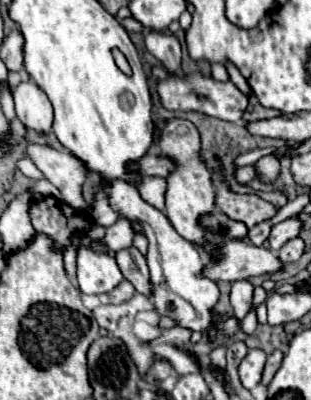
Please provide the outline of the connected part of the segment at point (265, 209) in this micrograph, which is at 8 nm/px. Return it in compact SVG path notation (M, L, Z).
M213 177L213 185L217 189L217 207L231 219L241 221L247 227L253 227L265 219L271 219L277 215L277 207L259 199L257 195L237 195L227 191L221 177Z

